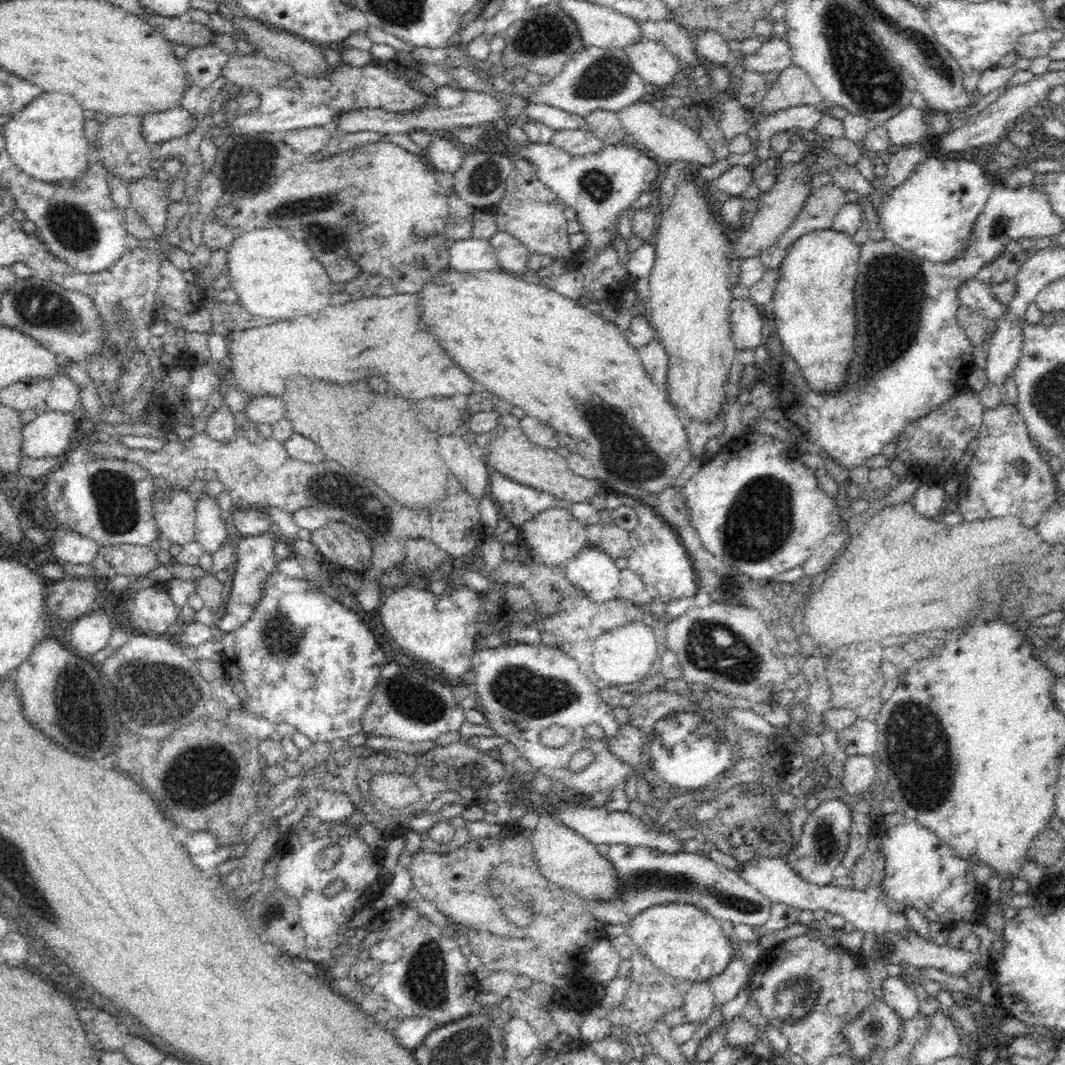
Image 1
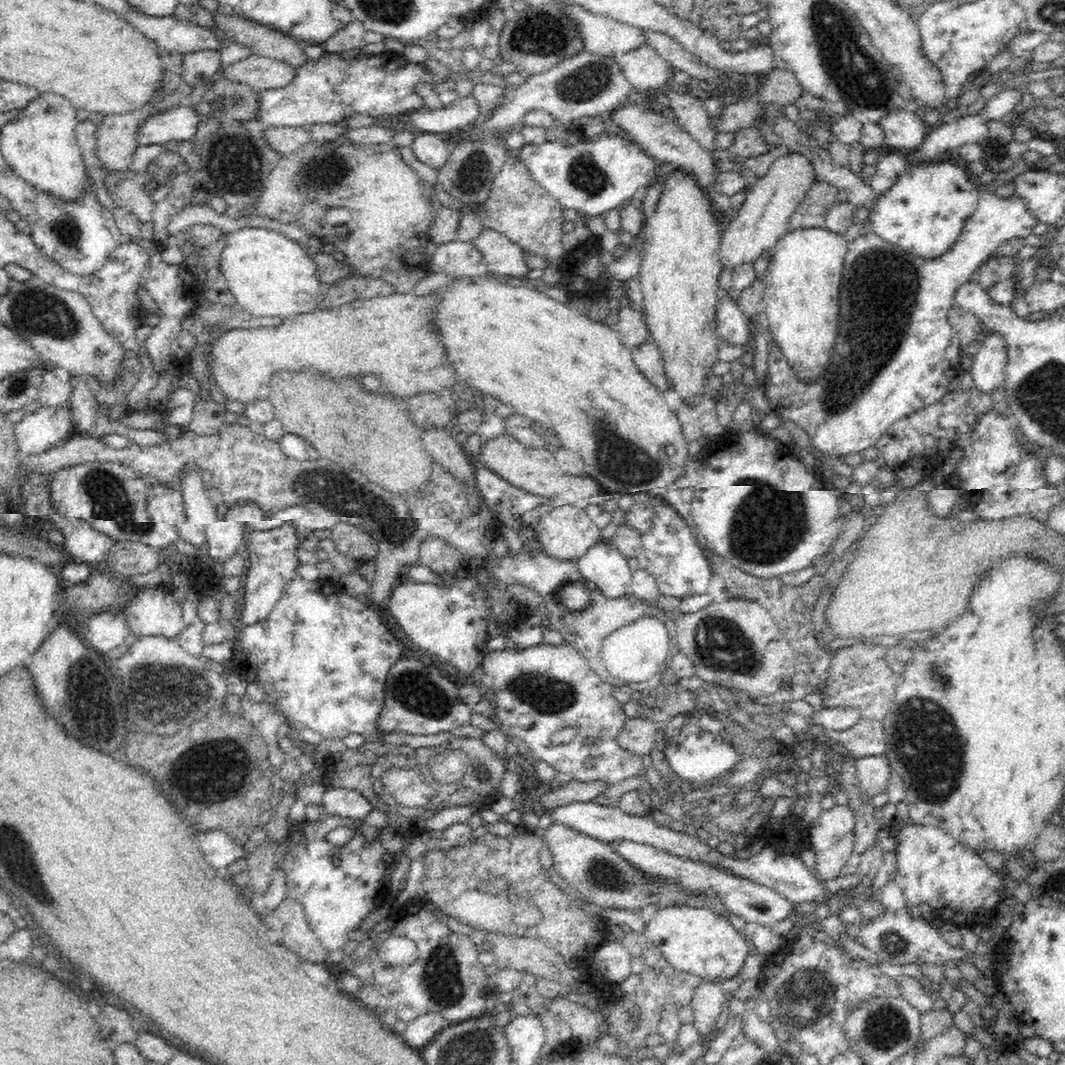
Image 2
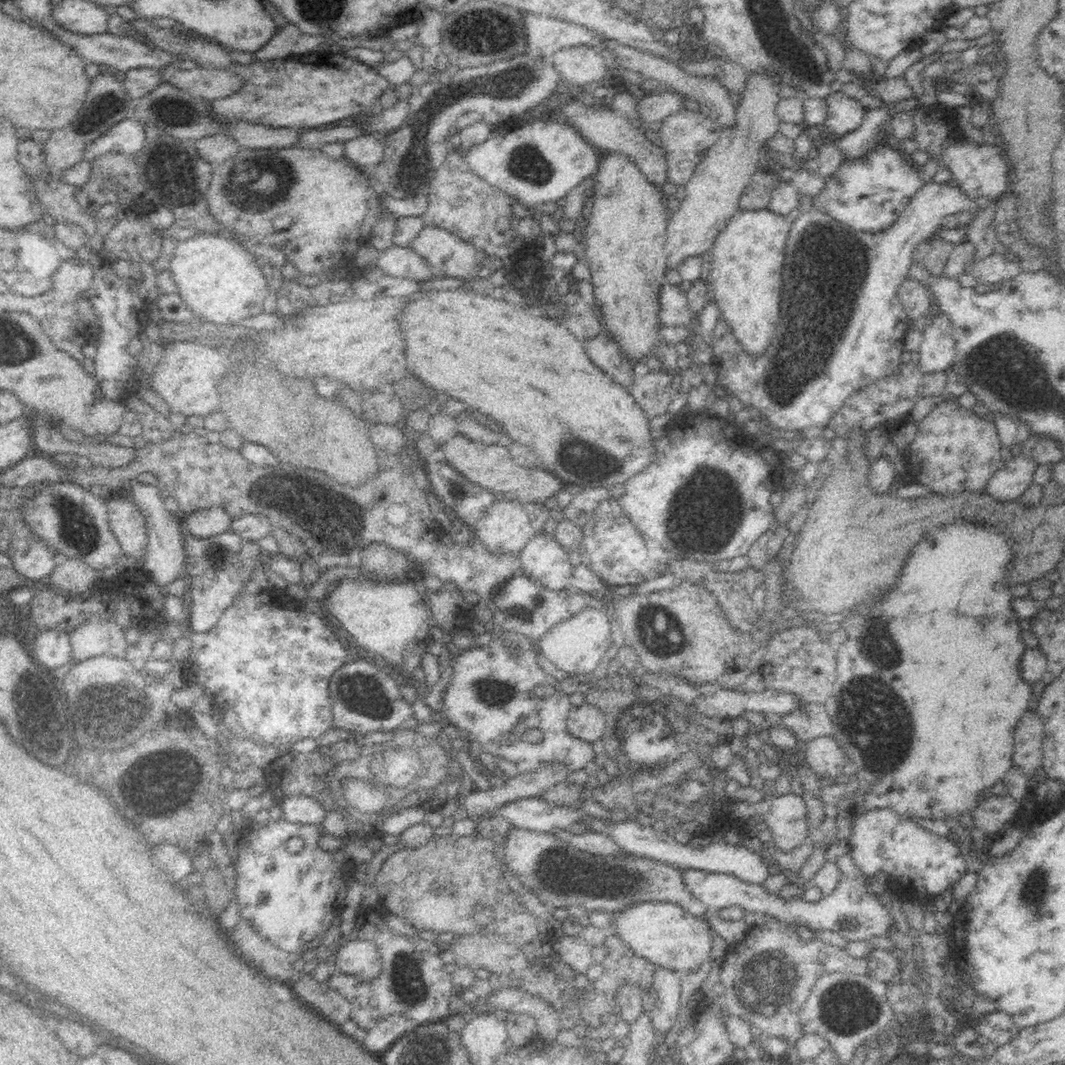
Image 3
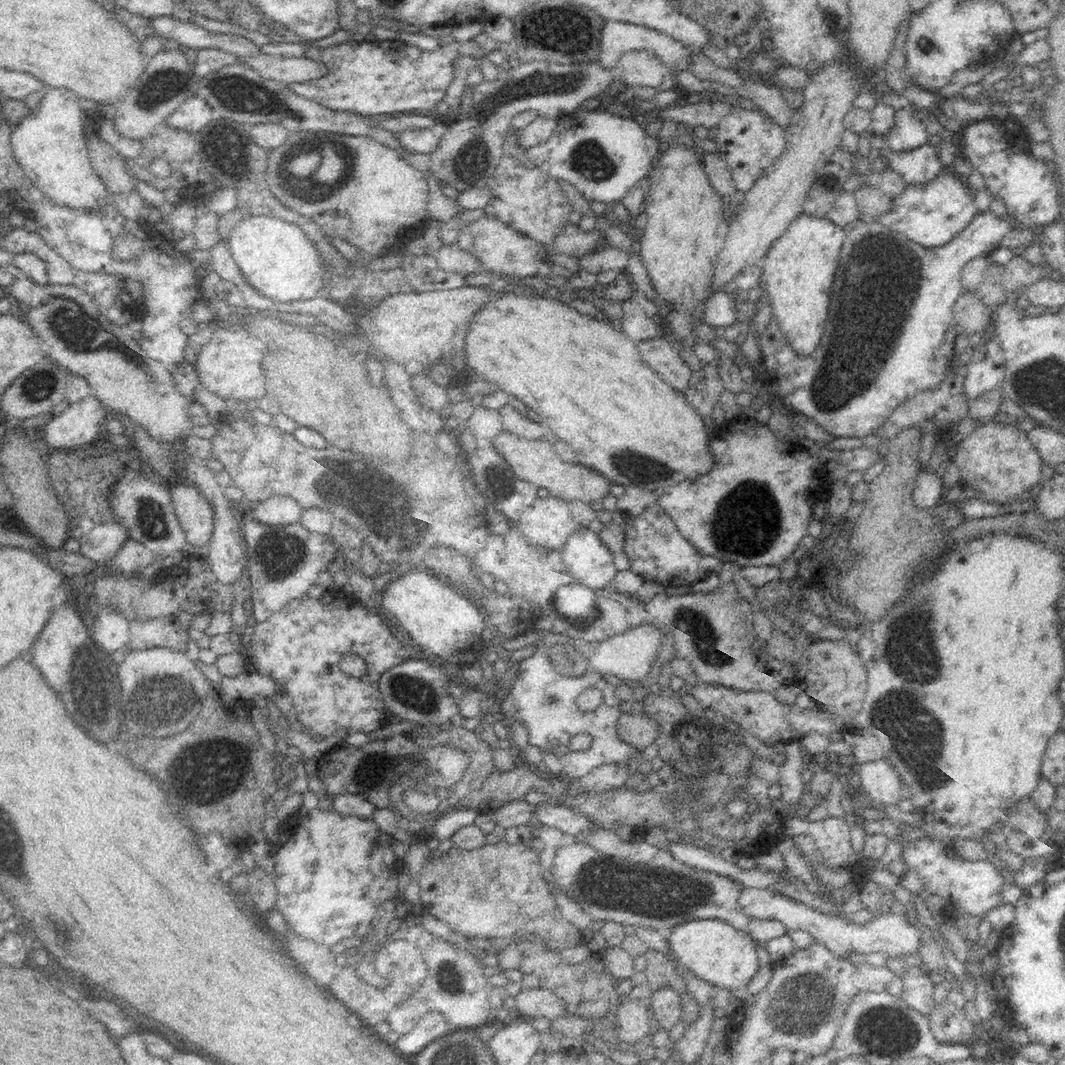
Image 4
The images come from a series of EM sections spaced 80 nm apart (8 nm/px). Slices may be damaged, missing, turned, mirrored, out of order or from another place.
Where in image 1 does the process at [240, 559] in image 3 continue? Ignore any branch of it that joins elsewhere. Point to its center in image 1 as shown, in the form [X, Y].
[255, 557]

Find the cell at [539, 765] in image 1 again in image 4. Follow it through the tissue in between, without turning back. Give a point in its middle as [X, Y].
[545, 694]

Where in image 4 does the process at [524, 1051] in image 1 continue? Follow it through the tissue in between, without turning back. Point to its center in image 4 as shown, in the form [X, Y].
[515, 1044]

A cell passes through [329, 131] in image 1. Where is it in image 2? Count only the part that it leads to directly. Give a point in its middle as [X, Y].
[286, 140]

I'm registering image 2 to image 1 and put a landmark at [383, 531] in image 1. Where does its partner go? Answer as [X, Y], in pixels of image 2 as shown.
[393, 531]

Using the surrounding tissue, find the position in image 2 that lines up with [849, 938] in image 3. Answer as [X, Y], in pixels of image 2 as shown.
[890, 957]

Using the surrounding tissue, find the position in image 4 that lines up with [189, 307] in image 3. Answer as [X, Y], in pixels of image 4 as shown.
[242, 290]

